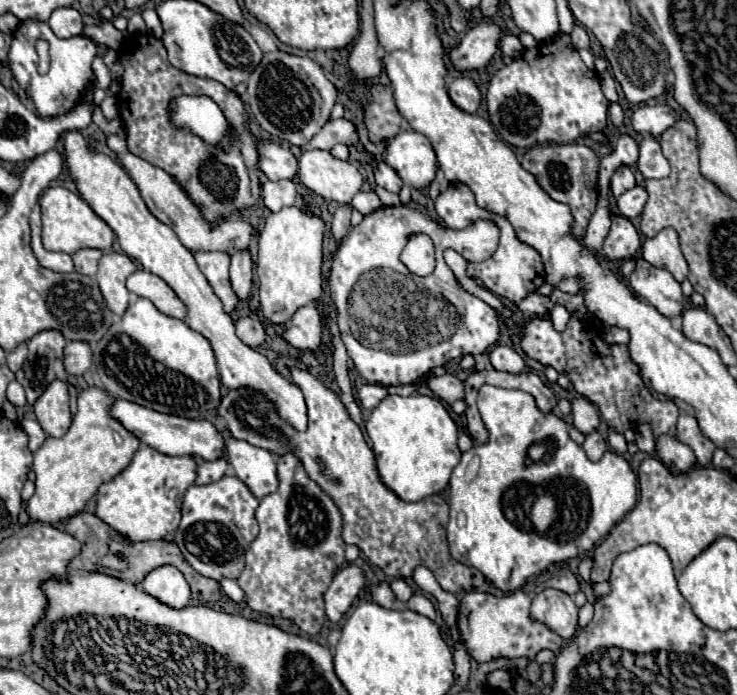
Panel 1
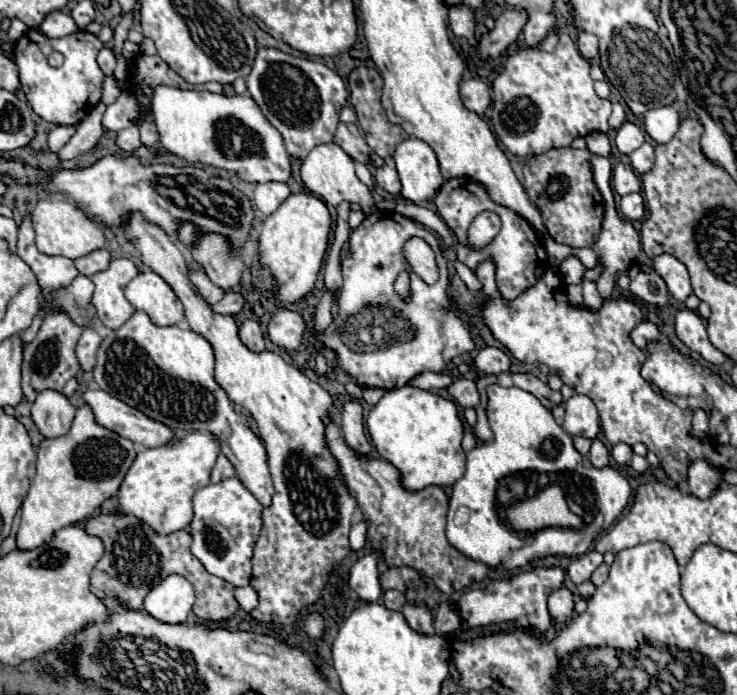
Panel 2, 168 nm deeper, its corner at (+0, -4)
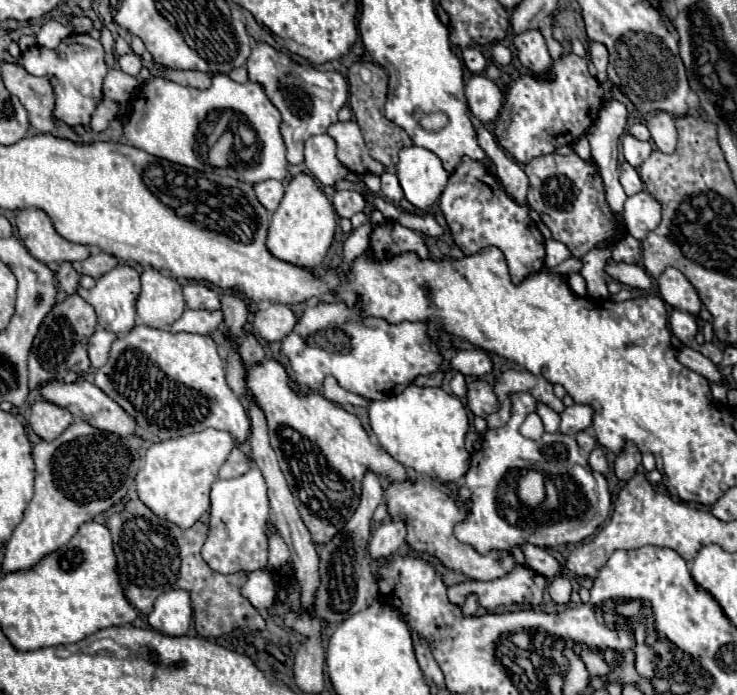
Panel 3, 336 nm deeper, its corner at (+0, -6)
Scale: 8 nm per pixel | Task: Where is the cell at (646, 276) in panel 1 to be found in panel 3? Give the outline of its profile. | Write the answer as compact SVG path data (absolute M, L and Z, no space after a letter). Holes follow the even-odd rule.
M607 259L605 273L623 285L651 289L651 277L639 265L625 265L625 263L617 263L613 259Z

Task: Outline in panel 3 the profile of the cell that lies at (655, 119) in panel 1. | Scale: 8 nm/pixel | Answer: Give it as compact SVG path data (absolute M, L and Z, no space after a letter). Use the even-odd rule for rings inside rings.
M657 111L647 119L647 129L651 131L651 139L655 141L657 149L663 153L673 153L677 145L677 131L675 131L675 119L665 113Z

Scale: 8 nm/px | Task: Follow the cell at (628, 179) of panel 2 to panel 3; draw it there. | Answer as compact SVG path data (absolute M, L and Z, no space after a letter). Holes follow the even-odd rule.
M629 163L619 165L619 179L621 179L621 185L627 195L635 195L635 193L643 191L643 181L641 181L637 169L633 169Z

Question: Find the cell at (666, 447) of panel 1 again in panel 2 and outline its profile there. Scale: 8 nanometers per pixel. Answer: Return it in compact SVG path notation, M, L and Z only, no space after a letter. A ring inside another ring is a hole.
M705 459L691 461L687 469L687 485L693 495L697 495L699 499L707 499L715 491L719 481L721 481L721 475L713 467L709 467Z

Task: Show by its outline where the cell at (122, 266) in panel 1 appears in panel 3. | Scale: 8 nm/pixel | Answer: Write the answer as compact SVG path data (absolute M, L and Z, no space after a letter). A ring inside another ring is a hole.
M119 265L97 279L93 289L79 289L79 295L89 301L97 311L97 323L113 333L129 333L135 327L135 301L141 293L139 273L129 265Z

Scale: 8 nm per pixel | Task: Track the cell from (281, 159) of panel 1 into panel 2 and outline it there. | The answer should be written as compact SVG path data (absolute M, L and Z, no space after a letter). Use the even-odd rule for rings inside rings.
M157 87L153 115L163 147L189 163L215 165L237 173L247 183L287 181L291 163L279 131L261 115L251 97L217 95L209 91L181 91Z

